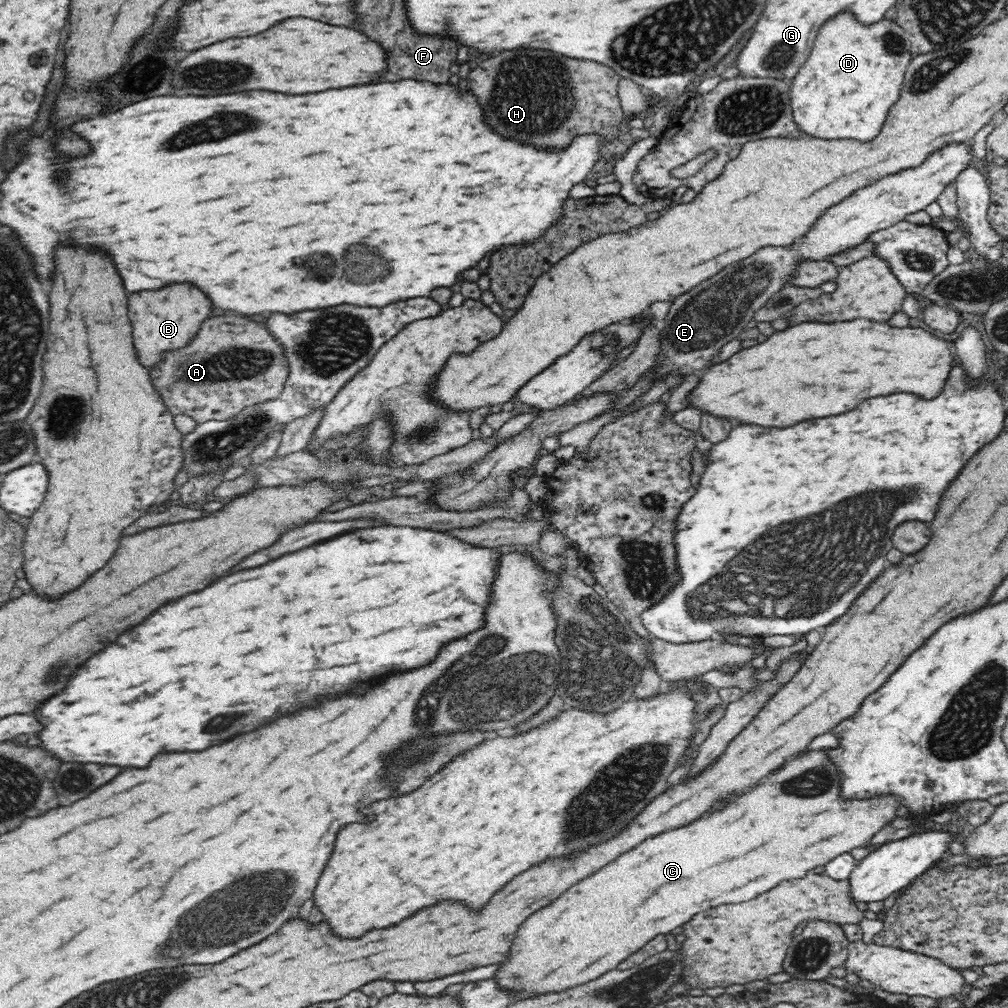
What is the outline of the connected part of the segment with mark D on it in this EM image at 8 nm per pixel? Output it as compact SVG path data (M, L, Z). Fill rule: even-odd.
M840 12L828 20L816 36L811 54L790 81L793 119L800 132L816 138L854 138L871 141L882 128L890 106L898 100L904 80L904 68L912 60L911 42L905 30L892 20L864 24L852 12Z

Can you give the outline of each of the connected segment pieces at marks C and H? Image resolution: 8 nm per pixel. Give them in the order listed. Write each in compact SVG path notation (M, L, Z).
M822 749L810 750L810 752L806 752L806 754L798 756L798 758L789 758L786 766L782 766L776 774L771 773L757 785L751 787L750 790L738 795L726 808L708 814L708 818L700 817L700 820L692 822L690 826L668 830L664 834L658 834L656 838L652 837L644 840L644 842L640 842L632 852L622 854L612 864L608 864L608 866L600 868L598 872L594 872L592 876L588 876L588 880L582 880L580 884L572 886L568 892L564 892L564 896L560 896L558 900L554 900L548 908L542 908L540 912L536 912L534 916L530 916L522 924L520 932L516 932L516 940L514 940L512 950L510 950L510 960L506 964L502 964L502 968L499 968L498 974L494 976L496 983L502 989L510 991L516 1000L535 997L544 993L558 992L558 990L566 990L566 988L578 986L582 982L594 980L594 978L602 976L604 972L616 968L626 956L634 954L640 946L644 946L646 942L650 942L654 936L666 934L666 932L670 932L670 930L686 924L698 912L704 912L704 910L722 904L738 904L752 900L759 894L762 894L762 892L766 892L774 888L777 884L780 884L780 882L784 882L784 880L803 878L809 871L816 868L816 866L824 866L830 860L834 860L836 856L846 854L846 852L852 852L854 848L860 848L860 846L865 847L870 843L874 834L880 832L885 825L888 825L896 817L896 811L901 806L901 799L896 795L886 795L880 796L880 798L870 798L870 800L856 800L856 798L842 800L840 798L840 772L838 772L838 768L834 766L834 762L828 756L825 750Z
M510 50L490 60L482 62L476 70L470 72L470 92L478 98L480 108L484 110L486 124L504 138L518 140L520 144L530 144L542 150L564 150L580 134L598 134L603 142L612 142L620 134L620 124L624 120L623 108L616 84L620 76L596 62L582 62L566 58L564 66L560 64L562 56L546 50Z

